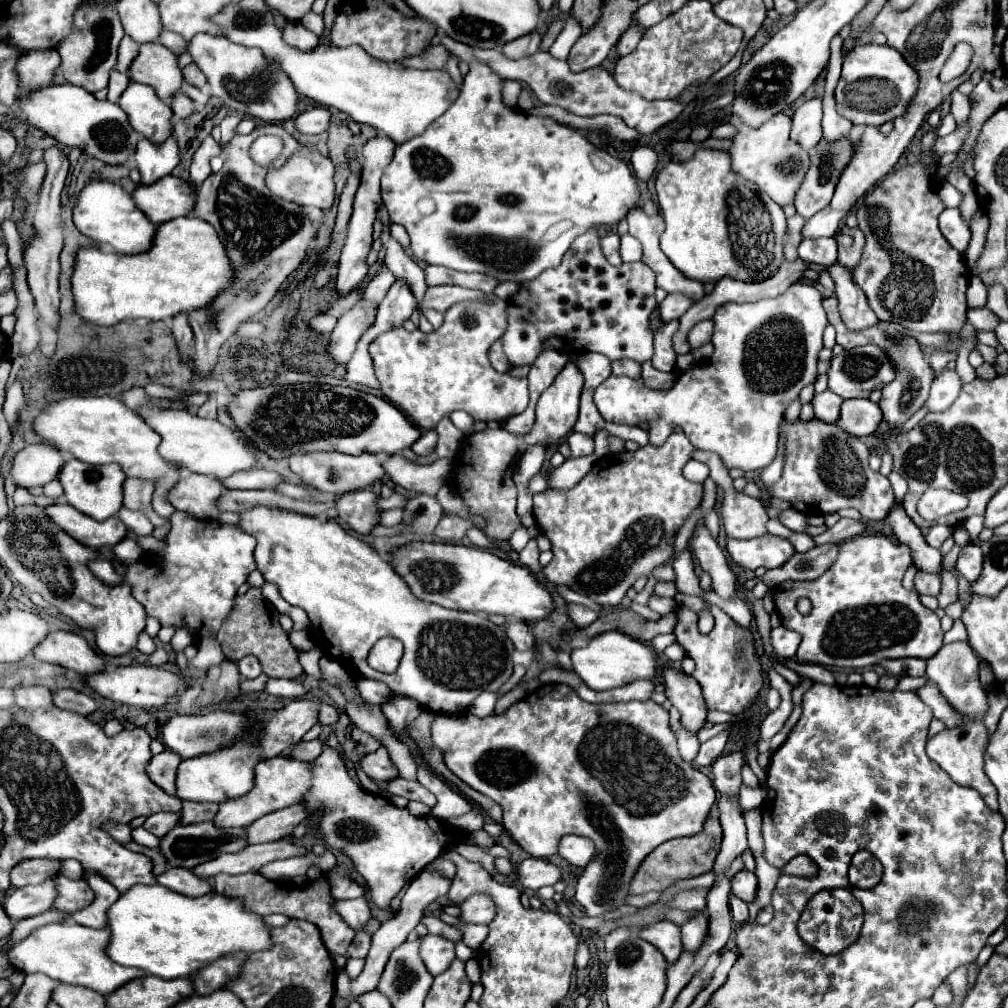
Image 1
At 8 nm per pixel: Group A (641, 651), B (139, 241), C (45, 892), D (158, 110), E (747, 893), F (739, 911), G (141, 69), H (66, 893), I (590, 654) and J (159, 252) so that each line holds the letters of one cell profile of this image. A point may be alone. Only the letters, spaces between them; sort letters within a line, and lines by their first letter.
A I
B
C
D
E
F
G
H
J

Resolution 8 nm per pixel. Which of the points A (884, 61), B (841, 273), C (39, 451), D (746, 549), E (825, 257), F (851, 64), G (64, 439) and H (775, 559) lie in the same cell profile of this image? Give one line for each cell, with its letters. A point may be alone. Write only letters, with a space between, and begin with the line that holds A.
A F
B
C
D H
E
G

